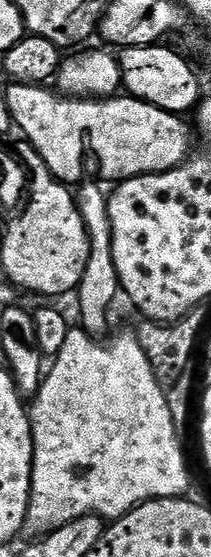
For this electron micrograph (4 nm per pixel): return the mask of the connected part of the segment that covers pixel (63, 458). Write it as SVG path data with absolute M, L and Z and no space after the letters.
M82 326L72 327L60 352L50 361L39 391L30 401L33 474L24 537L42 538L82 516L98 516L114 522L147 500L188 495L191 472L179 441L181 434L169 410L167 392L159 383L155 367L145 354L138 335L131 331L113 336L104 342L90 336Z

